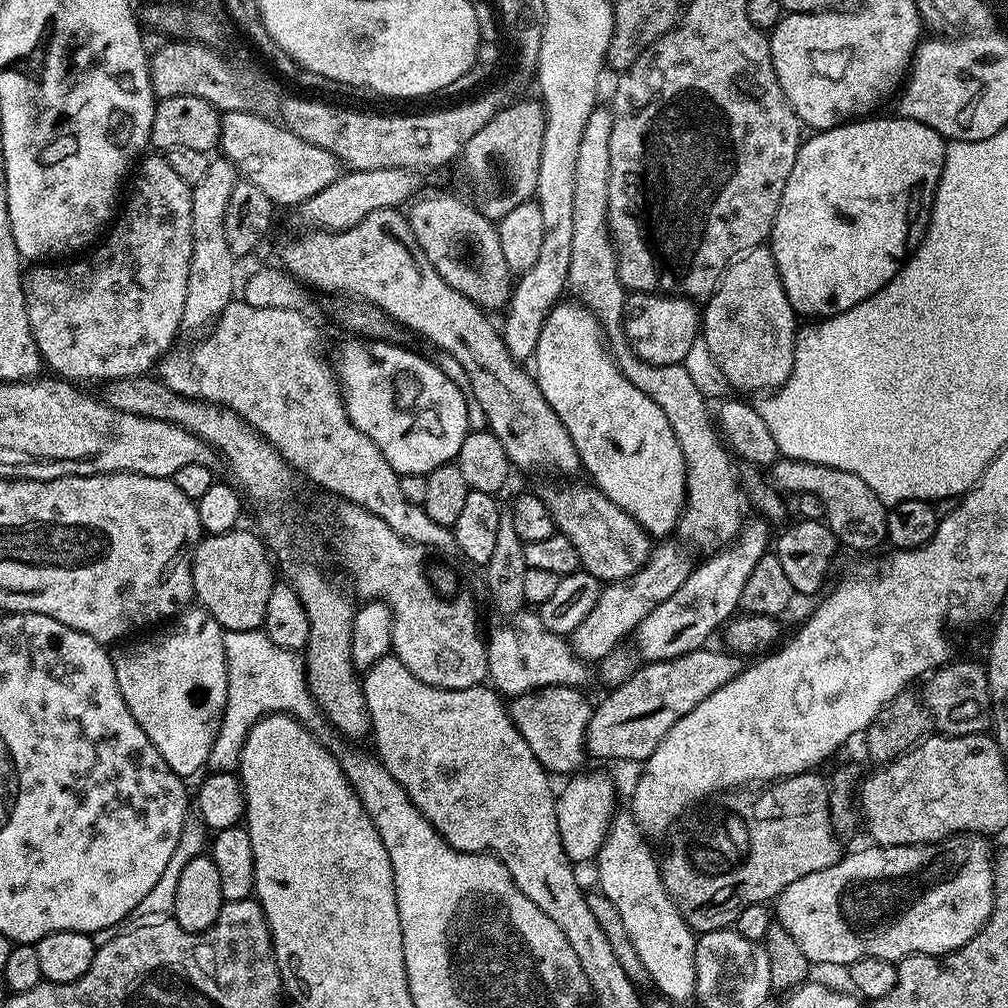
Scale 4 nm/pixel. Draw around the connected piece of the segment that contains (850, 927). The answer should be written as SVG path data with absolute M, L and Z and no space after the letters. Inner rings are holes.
M962 832L958 836L947 836L946 839L936 844L903 844L893 848L867 846L861 852L852 852L841 855L840 861L821 872L806 874L806 878L798 878L798 882L790 882L786 890L782 890L774 901L774 916L781 926L798 942L802 954L806 954L809 965L816 964L841 964L847 966L858 962L862 958L882 958L899 962L907 956L944 956L948 952L966 946L984 928L984 924L992 913L992 904L996 901L996 873L994 871L993 852L988 845L989 837L975 832Z

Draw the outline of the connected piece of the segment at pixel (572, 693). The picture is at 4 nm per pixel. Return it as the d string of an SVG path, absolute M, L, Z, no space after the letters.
M554 686L538 688L535 692L527 692L511 701L510 711L514 726L518 726L518 734L526 738L526 746L534 750L540 765L550 774L568 772L576 774L585 767L586 730L592 717L593 701L584 697L585 693L578 688Z

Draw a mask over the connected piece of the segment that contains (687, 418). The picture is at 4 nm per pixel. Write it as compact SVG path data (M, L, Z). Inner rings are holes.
M598 106L590 114L590 118L586 118L586 126L582 130L582 142L578 145L578 166L574 174L574 251L570 254L570 274L568 275L568 288L573 292L575 299L584 307L589 308L596 315L596 320L600 323L601 330L604 331L604 343L608 353L612 355L612 360L618 366L618 370L622 370L622 374L630 382L634 382L634 386L638 386L638 390L642 390L642 394L646 394L646 398L650 398L650 402L654 402L658 406L658 410L662 410L662 414L666 414L666 422L670 422L670 430L674 430L674 438L678 438L678 450L682 450L682 458L686 462L686 498L684 499L684 513L680 515L678 525L679 535L688 536L688 540L703 554L711 554L719 552L736 539L736 535L740 533L740 529L744 527L746 513L740 509L740 496L742 500L742 488L740 492L740 484L736 481L736 468L733 457L730 455L723 439L714 427L714 416L708 412L709 401L700 393L698 386L694 386L694 382L690 378L690 374L686 374L683 364L671 364L670 366L654 366L640 360L638 354L632 348L630 338L626 338L626 330L624 329L624 302L626 299L626 289L624 283L618 278L618 266L616 265L616 246L612 243L612 233L608 230L608 187L610 186L610 130L612 129L612 110L608 106Z

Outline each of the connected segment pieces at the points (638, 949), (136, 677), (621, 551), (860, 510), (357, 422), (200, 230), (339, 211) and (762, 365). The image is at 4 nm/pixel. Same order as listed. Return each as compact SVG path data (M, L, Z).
M620 810L612 818L612 825L600 847L594 861L596 867L596 880L598 891L614 902L614 907L622 916L626 932L638 959L645 967L647 979L657 988L659 995L665 1000L679 1002L679 1000L692 1000L696 995L696 942L697 933L686 923L684 916L676 908L675 902L670 898L666 886L660 877L658 856L652 853L652 848L647 844L646 833L637 824L631 811Z
M199 606L181 611L168 626L161 636L152 636L125 652L115 653L116 681L126 706L130 706L130 714L134 714L134 722L154 742L166 766L174 774L189 778L207 765L226 710L225 631Z
M585 482L577 488L543 489L542 495L556 523L557 533L574 542L581 569L594 579L611 582L630 578L651 556L654 544L644 527L591 483Z
M787 458L777 460L771 465L770 472L772 472L771 487L781 493L809 492L822 501L823 523L827 524L843 547L845 544L856 552L868 552L887 541L889 509L880 501L878 494L874 494L874 490L870 490L870 486L866 486L866 482L858 478L858 474L849 474L847 470L834 470L834 466L818 466L814 462Z
M352 338L341 350L338 379L340 391L344 394L344 405L350 422L354 422L354 426L358 426L358 430L362 430L362 434L366 434L366 438L370 438L374 446L378 446L394 471L401 476L427 474L438 466L455 461L458 450L469 433L467 406L470 400L465 389L455 385L436 362L431 359L428 361L426 357L419 356L408 348L388 343L373 339L361 342Z
M223 158L209 159L206 166L206 175L202 182L191 185L192 201L190 202L190 230L192 231L192 253L190 254L190 274L186 278L186 310L182 310L181 329L187 332L203 333L209 326L215 324L217 318L226 310L226 306L231 304L234 299L234 293L237 291L238 280L236 284L236 264L237 257L233 256L230 246L226 242L226 202L230 202L230 194L238 182L238 169Z
M407 168L390 170L362 170L361 172L345 171L326 190L320 190L306 202L295 209L296 216L308 230L326 232L345 232L353 228L366 214L374 214L379 208L399 209L407 205L417 195L415 171Z
M771 247L752 248L743 256L732 261L720 280L716 291L708 297L702 308L702 339L710 346L714 362L722 370L729 385L737 393L760 392L781 388L790 378L794 366L794 346L798 331L798 317L786 298L782 278L776 269Z

